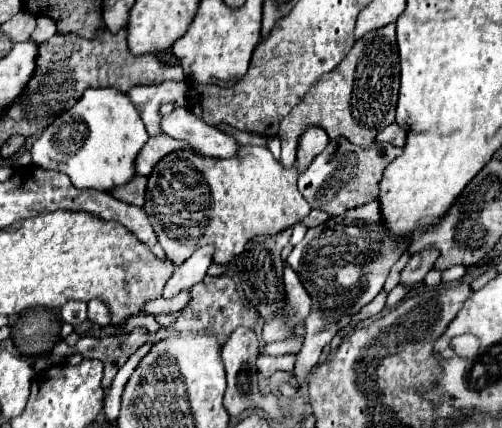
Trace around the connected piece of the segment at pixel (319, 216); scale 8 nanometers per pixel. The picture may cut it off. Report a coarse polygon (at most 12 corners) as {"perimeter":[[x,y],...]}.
{"perimeter":[[311,210],[301,224],[311,228],[329,218],[323,210]]}

